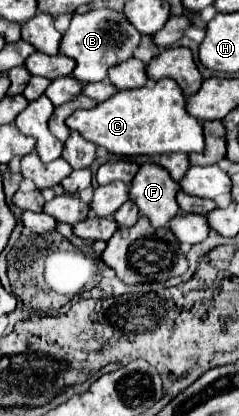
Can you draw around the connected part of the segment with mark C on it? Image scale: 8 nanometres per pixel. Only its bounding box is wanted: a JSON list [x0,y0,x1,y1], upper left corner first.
[67,78,205,158]

